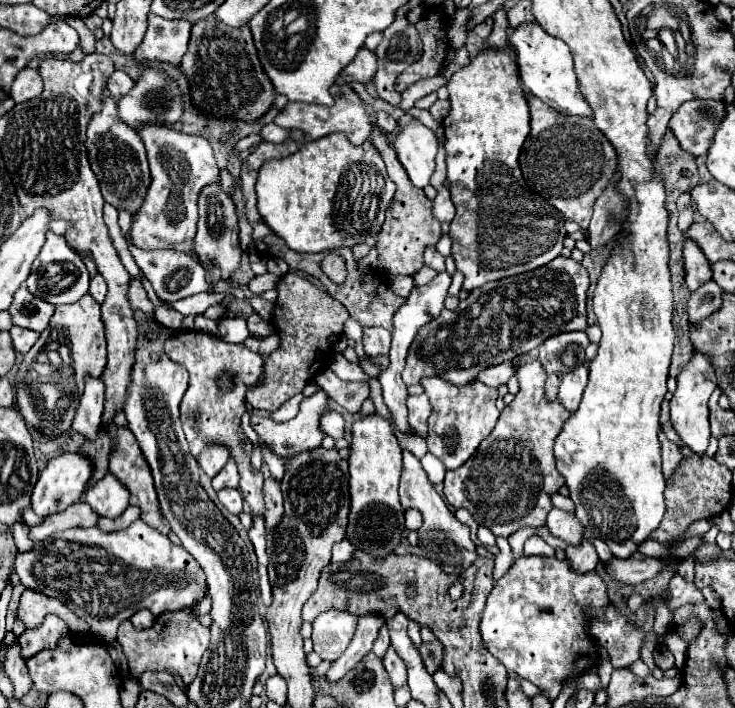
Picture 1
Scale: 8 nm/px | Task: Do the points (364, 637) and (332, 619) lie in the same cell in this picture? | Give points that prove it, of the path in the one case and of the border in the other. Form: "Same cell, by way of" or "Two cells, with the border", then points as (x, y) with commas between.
Two cells, with the border (333, 662), (338, 660), (340, 655), (343, 655), (347, 646), (351, 643), (354, 631), (357, 631), (358, 617)

